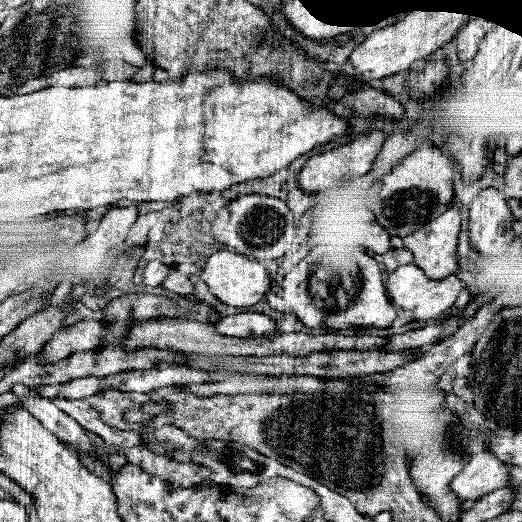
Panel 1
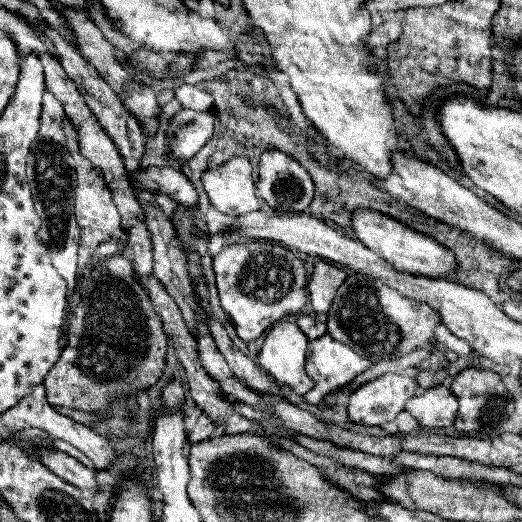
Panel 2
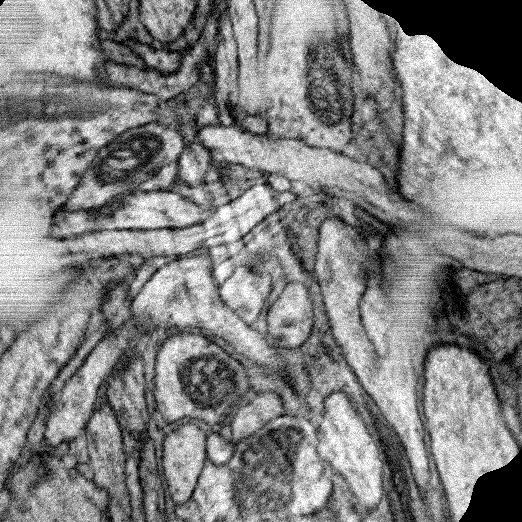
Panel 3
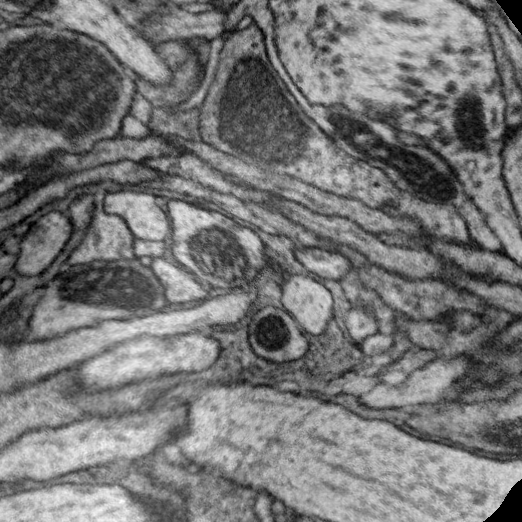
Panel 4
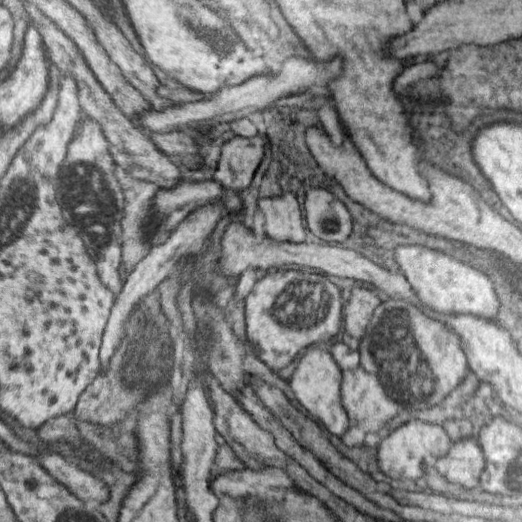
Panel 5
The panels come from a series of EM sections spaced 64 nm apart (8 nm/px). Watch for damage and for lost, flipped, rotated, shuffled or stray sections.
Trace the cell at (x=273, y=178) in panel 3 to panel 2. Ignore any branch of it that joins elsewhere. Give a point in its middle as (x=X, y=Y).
(x=192, y=96)

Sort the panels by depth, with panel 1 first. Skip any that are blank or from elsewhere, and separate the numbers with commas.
1, 4, 2, 5, 3

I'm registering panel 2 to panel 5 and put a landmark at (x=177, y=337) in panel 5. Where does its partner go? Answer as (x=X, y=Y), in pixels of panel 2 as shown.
(x=151, y=310)

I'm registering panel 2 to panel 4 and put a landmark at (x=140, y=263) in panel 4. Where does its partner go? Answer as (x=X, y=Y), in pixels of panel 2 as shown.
(x=327, y=320)

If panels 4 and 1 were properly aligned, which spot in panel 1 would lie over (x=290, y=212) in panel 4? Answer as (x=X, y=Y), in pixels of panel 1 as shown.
(x=273, y=361)

